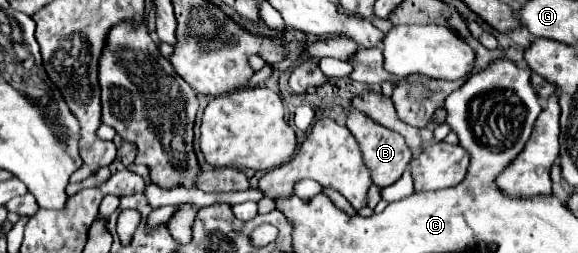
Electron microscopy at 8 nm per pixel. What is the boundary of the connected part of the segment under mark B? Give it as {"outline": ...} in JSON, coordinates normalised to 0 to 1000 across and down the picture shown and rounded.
{"outline":[[[607,431],[604,439],[604,462],[600,462],[600,494],[597,494],[611,542],[618,542],[618,565],[628,597],[628,628],[631,628],[631,652],[642,668],[645,684],[645,723],[656,731],[656,739],[670,739],[670,731],[680,731],[701,676],[701,660],[708,652],[708,636],[715,628],[711,613],[711,589],[704,581],[701,549],[676,518],[676,510],[666,510],[659,494],[652,494],[645,470],[638,470],[631,447],[618,439],[618,431]]]}

